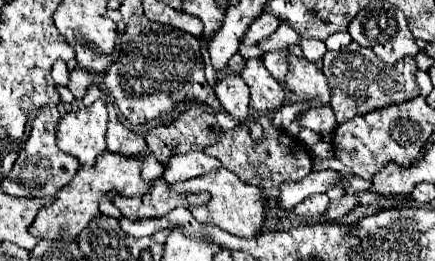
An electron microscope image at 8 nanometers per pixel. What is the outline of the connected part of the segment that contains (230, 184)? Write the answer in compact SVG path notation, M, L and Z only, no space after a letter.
M220 169L220 171L208 173L204 177L196 177L192 181L184 181L180 185L176 183L176 185L172 185L172 189L180 191L180 193L202 193L202 191L208 191L212 195L212 199L204 207L192 209L192 215L204 225L214 223L214 225L218 225L220 229L224 229L228 233L238 235L238 237L246 237L246 239L254 239L254 237L258 237L262 233L264 209L266 209L266 197L264 197L262 189L256 187L256 185L242 183L228 169Z

